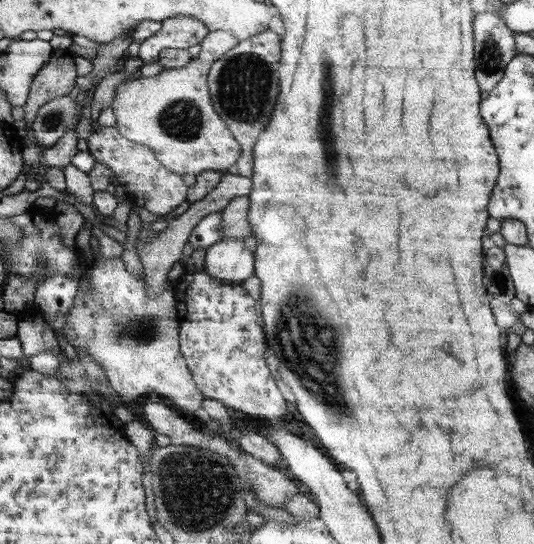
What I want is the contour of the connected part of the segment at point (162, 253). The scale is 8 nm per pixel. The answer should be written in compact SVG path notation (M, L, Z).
M231 171L223 173L223 181L219 183L219 187L209 195L205 197L203 201L191 205L179 219L175 219L171 225L165 225L163 231L159 233L159 239L155 239L153 243L139 243L139 239L135 241L135 251L141 259L141 265L143 265L143 281L145 281L145 293L147 297L157 297L161 295L163 291L167 291L171 287L171 271L177 263L183 263L185 255L183 255L183 247L191 241L191 235L195 231L195 227L205 219L209 217L211 213L221 213L223 209L227 209L231 205L233 199L241 199L241 197L249 197L253 191L253 179L249 177L241 177L241 175L231 175Z

